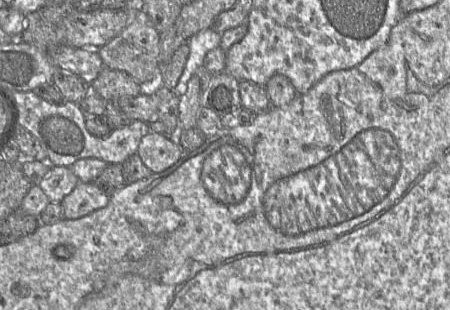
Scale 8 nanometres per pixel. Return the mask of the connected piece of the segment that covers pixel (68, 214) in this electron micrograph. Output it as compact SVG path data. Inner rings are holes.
M79 182L73 191L61 201L63 217L77 219L105 207L110 192L97 187L93 182Z

